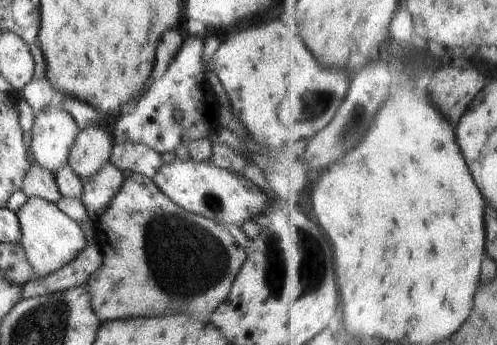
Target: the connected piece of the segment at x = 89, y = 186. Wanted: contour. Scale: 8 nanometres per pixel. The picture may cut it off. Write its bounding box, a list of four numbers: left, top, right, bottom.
[81,162,125,224]

